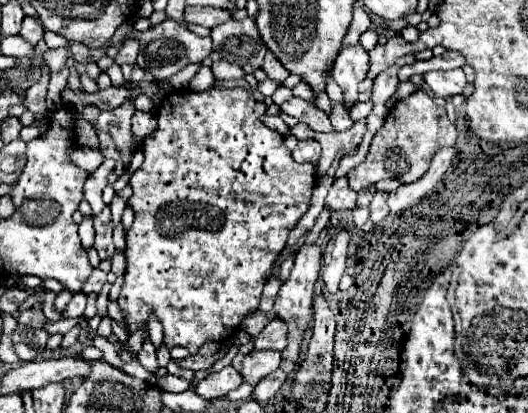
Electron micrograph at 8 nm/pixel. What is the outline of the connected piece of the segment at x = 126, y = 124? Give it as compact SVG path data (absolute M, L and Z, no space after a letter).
M128 97L120 107L112 109L112 111L102 111L94 121L90 121L96 129L100 131L108 131L112 135L112 141L116 143L118 151L122 153L124 165L130 163L130 155L136 151L136 147L132 147L132 131L130 131L130 119L134 115L134 97Z

